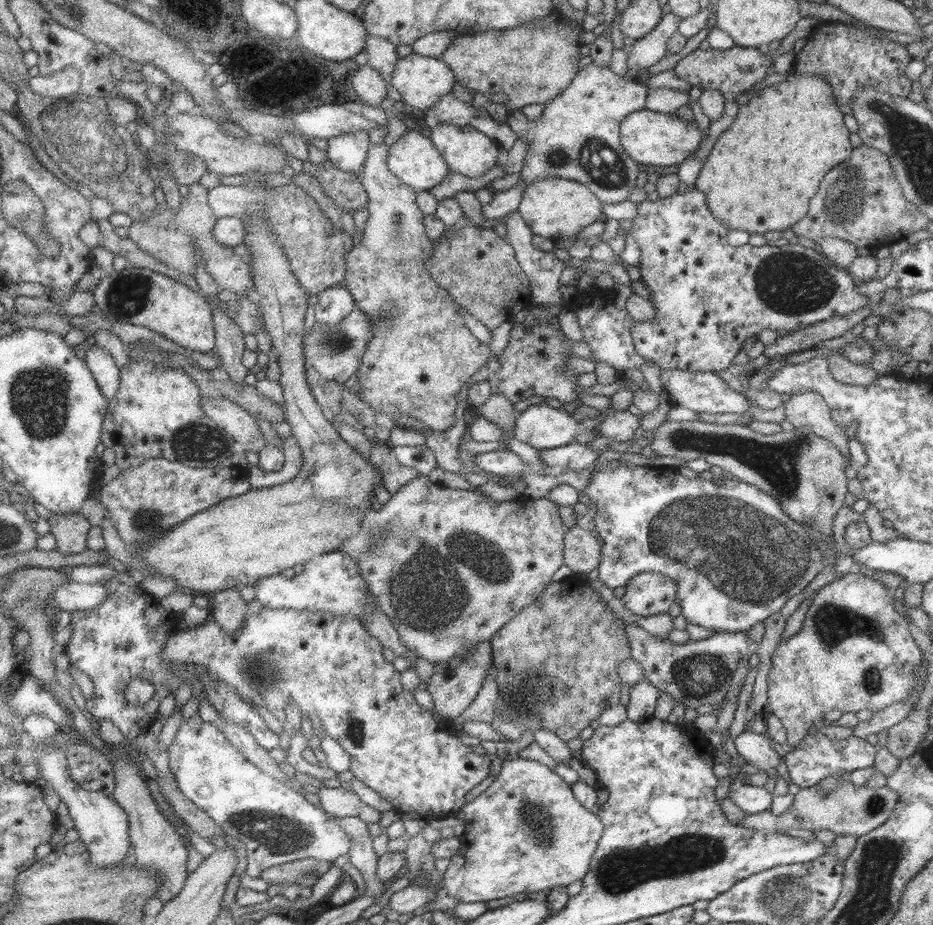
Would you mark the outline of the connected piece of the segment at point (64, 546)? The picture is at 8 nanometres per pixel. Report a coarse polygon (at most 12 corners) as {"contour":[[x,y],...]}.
{"contour":[[82,514],[46,519],[55,549],[66,555],[86,549],[89,522]]}

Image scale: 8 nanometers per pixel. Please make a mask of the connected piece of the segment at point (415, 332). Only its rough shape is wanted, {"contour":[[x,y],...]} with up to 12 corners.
{"contour":[[370,144],[344,286],[371,326],[355,394],[449,430],[490,359],[425,266],[416,191]]}

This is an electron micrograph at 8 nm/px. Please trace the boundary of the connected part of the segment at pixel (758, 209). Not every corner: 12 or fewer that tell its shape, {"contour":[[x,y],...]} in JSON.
{"contour":[[787,72],[750,93],[693,187],[783,231],[851,154],[837,96]]}

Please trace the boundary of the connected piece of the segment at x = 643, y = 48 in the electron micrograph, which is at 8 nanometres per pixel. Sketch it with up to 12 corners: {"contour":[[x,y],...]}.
{"contour":[[661,15],[643,39],[627,46],[626,67],[646,70],[667,54],[680,18]]}

